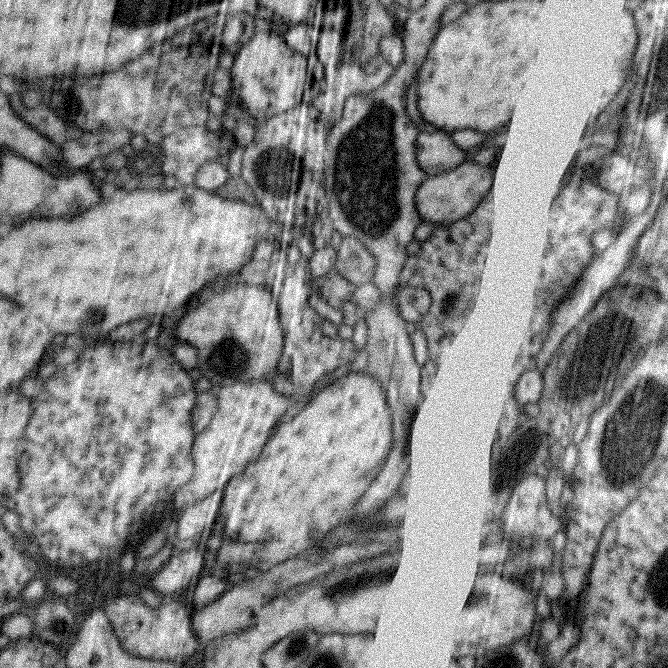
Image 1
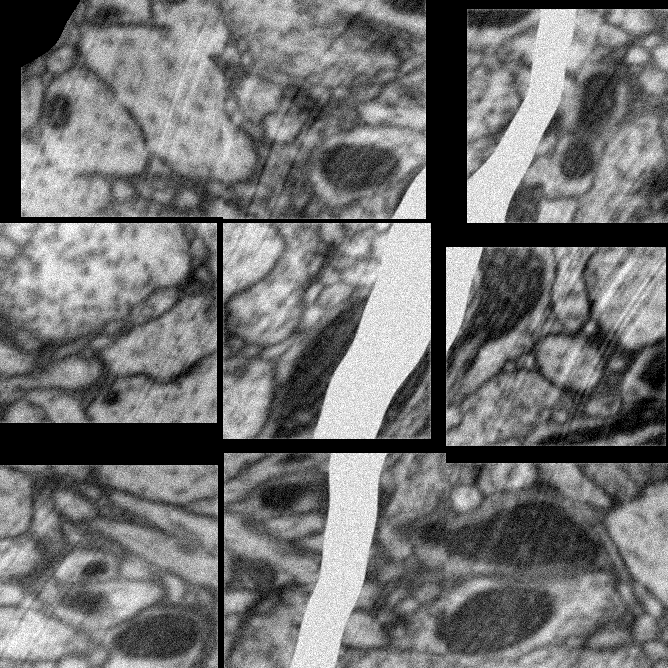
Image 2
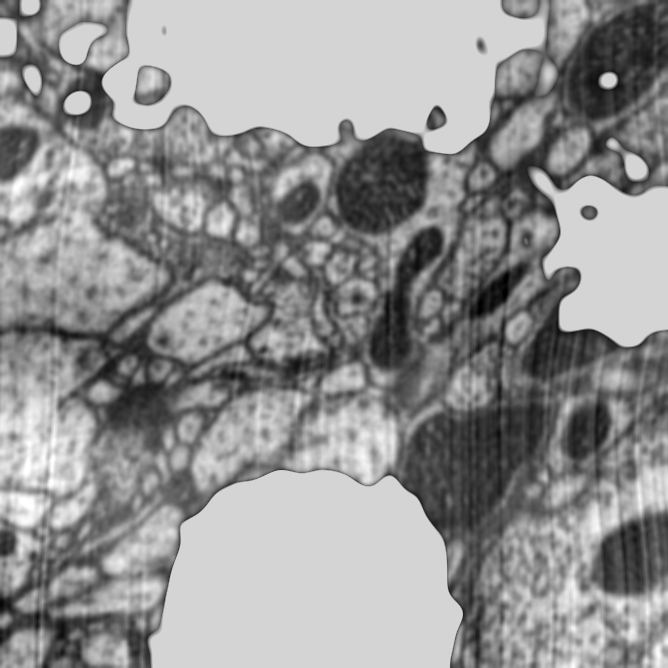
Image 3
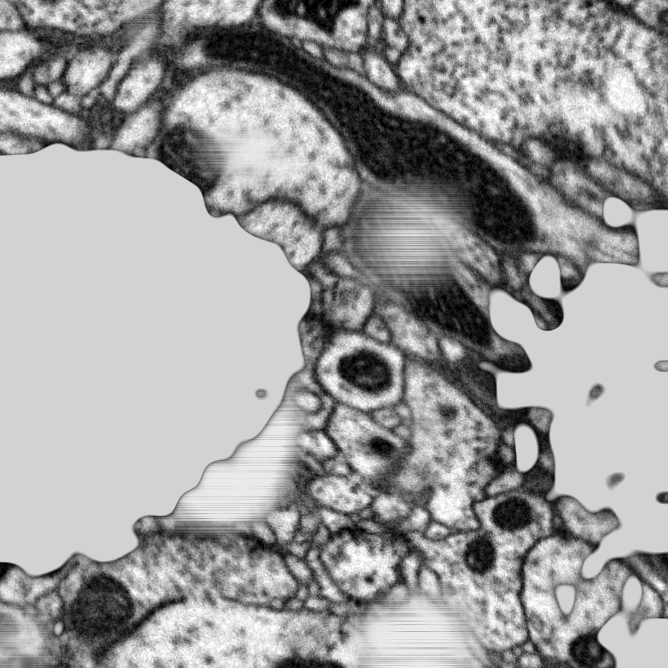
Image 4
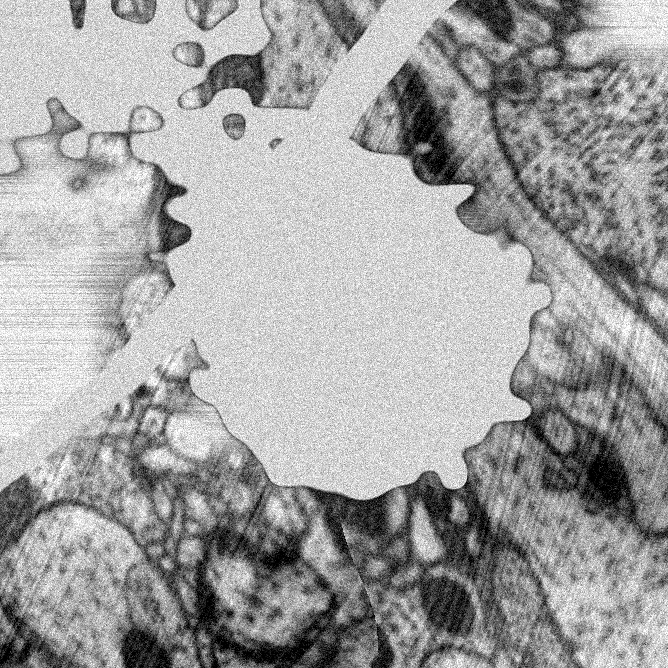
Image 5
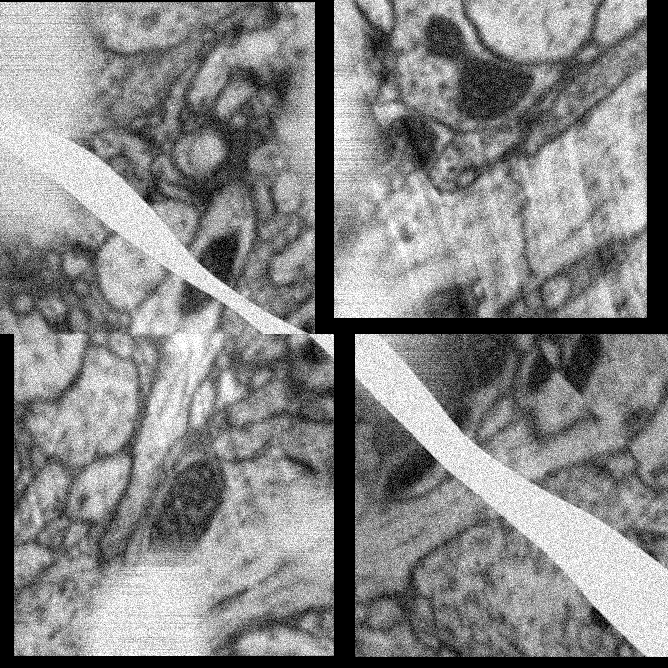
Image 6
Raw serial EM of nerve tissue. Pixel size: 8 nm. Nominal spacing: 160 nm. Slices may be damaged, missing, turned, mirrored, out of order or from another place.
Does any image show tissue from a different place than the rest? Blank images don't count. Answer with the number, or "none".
none

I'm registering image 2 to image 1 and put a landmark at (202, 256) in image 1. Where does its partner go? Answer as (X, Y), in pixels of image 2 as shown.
(235, 185)

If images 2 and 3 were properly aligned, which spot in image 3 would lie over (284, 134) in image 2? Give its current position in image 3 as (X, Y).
(225, 225)

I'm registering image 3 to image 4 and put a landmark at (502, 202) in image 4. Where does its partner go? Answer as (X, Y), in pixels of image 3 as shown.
(521, 432)

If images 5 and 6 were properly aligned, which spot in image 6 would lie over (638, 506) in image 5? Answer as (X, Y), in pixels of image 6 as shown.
(624, 269)

